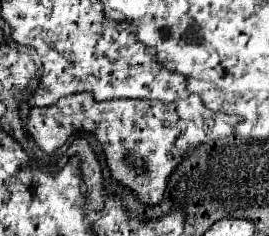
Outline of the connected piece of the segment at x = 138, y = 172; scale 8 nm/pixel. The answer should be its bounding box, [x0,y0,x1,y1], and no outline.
[28,92,240,206]

